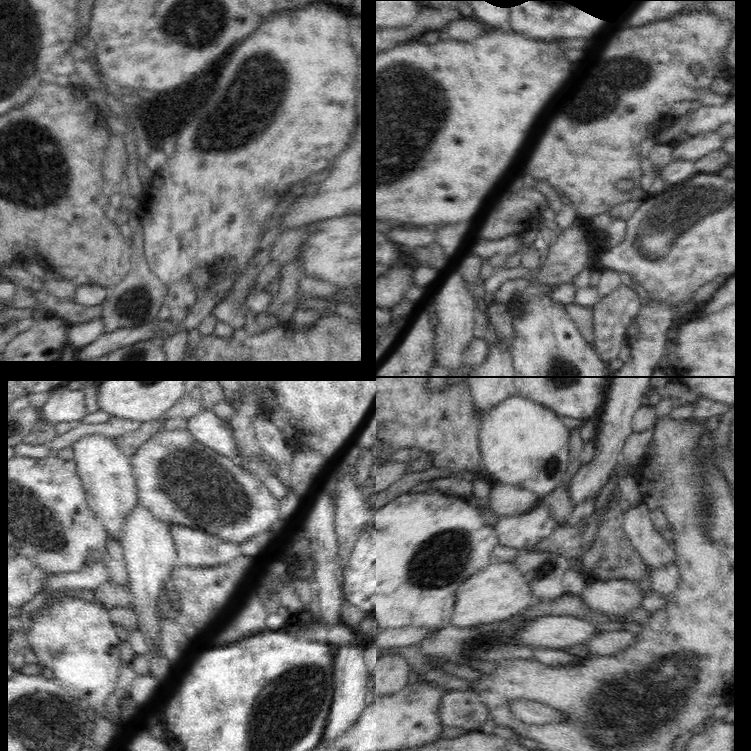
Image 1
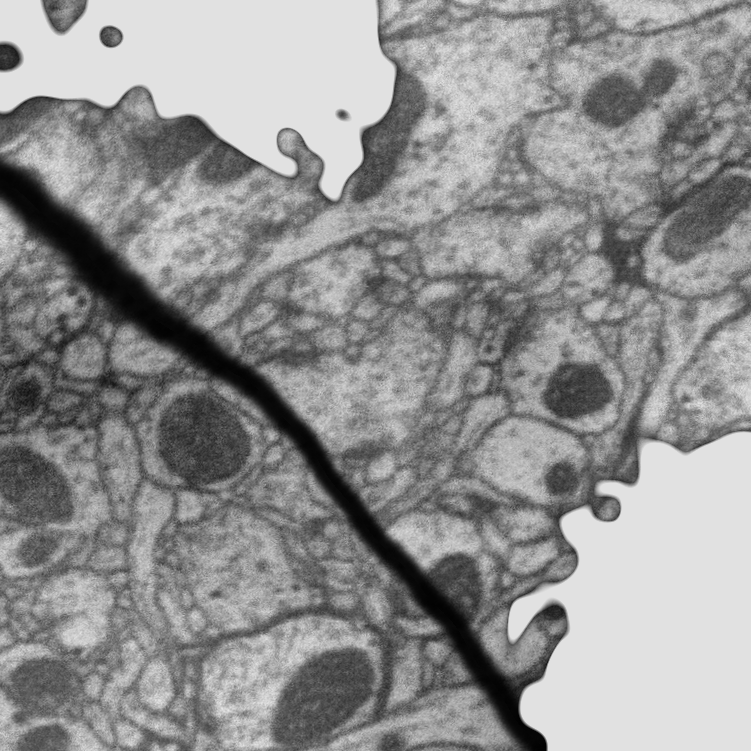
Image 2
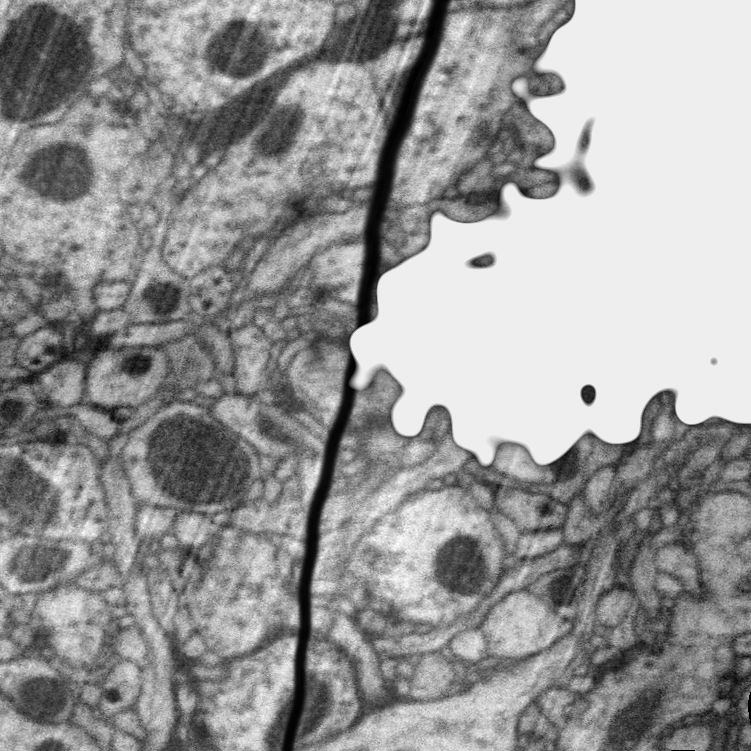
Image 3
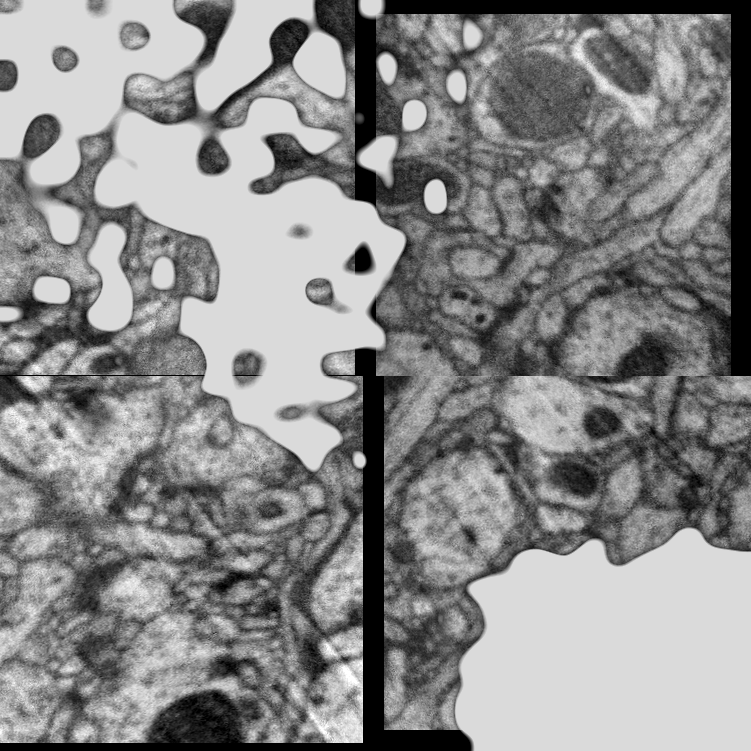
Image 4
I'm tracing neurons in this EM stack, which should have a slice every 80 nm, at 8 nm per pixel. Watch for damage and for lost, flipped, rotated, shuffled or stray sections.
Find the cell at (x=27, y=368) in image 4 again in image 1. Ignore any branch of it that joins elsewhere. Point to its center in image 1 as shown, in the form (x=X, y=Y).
(x=65, y=406)

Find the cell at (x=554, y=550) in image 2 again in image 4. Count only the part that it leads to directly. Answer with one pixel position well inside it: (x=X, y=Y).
(x=551, y=520)

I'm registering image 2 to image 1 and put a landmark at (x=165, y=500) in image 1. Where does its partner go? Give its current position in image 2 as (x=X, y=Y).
(x=168, y=461)

